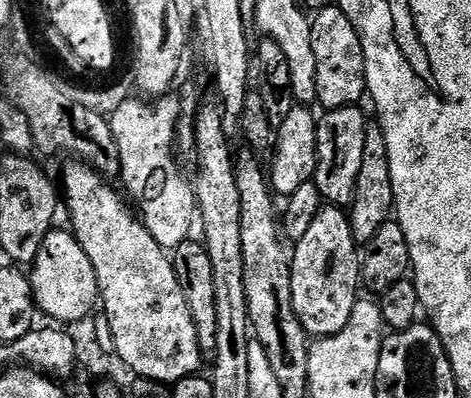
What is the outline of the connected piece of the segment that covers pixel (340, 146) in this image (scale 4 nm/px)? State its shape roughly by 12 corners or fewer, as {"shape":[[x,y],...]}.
{"shape":[[360,105],[325,110],[315,183],[352,207],[368,125]]}

